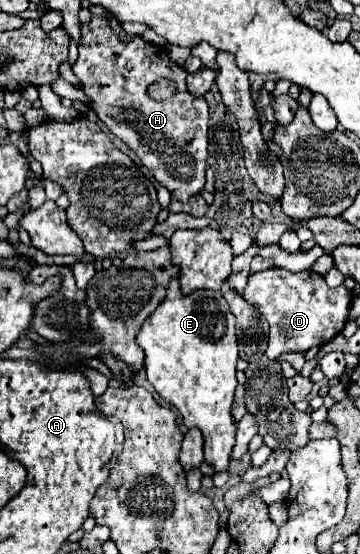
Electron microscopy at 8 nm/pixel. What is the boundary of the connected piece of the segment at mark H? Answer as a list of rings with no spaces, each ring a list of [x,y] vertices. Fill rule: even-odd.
[[[92,16],[86,24],[82,24],[82,40],[78,50],[80,54],[78,60],[72,64],[72,72],[80,80],[80,88],[84,90],[90,108],[96,112],[96,116],[108,126],[114,136],[118,136],[138,154],[140,162],[150,170],[154,180],[158,180],[170,190],[172,200],[188,202],[188,198],[200,194],[204,188],[204,170],[208,156],[208,104],[204,98],[192,98],[192,94],[186,90],[186,70],[170,60],[168,50],[164,46],[144,42],[140,36],[134,36],[132,40],[122,40],[102,16]],[[158,80],[174,82],[178,88],[176,98],[148,98],[148,88]]]

